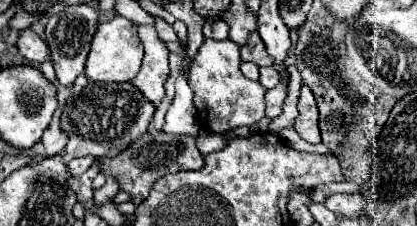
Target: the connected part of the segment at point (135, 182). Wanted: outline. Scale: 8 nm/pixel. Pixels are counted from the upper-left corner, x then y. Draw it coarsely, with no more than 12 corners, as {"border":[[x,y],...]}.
{"border":[[145,133],[103,173],[139,203],[173,171],[203,167],[195,137]]}

